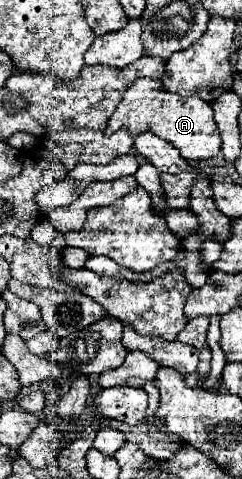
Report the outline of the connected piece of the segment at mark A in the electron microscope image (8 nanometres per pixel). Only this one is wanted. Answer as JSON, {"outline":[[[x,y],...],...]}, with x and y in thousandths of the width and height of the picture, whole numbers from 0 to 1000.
{"outline":[[[562,165],[562,173],[529,182],[496,219],[463,236],[430,278],[455,282],[496,265],[521,265],[545,282],[570,282],[579,273],[645,278],[653,286],[711,299],[769,336],[884,328],[901,324],[917,303],[868,215],[810,198],[752,203],[727,194],[678,194],[669,173],[653,165]]]}

